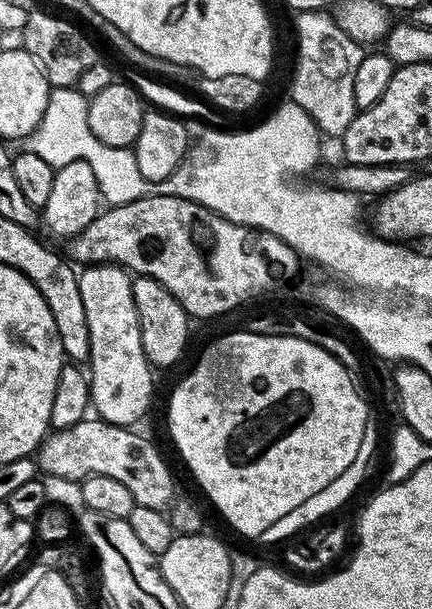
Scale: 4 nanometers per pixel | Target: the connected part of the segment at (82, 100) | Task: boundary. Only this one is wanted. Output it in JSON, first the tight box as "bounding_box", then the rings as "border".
{"bounding_box":[26,87,150,207],"border":[[[58,87],[49,94],[46,113],[42,121],[32,130],[26,140],[27,150],[38,153],[53,169],[70,165],[70,161],[86,161],[94,169],[98,180],[101,200],[117,207],[130,201],[138,201],[150,194],[150,185],[138,169],[136,153],[132,147],[106,145],[94,137],[88,120],[89,96],[83,95],[76,87]]]}

